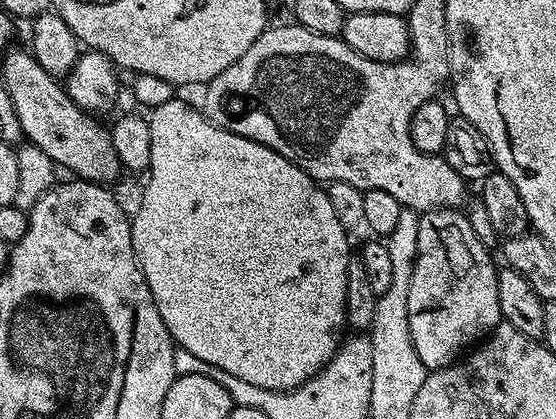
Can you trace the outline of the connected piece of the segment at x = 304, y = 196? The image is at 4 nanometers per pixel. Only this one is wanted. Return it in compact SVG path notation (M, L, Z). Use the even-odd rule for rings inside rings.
M174 96L167 100L167 104L152 107L147 117L151 128L151 164L147 171L149 183L141 194L141 207L138 208L137 215L134 213L131 218L133 251L147 280L147 288L155 300L155 308L159 308L159 316L163 316L163 324L167 324L167 332L180 349L182 346L191 357L214 366L209 367L214 371L222 370L217 372L230 374L230 379L247 380L247 384L268 390L294 390L296 386L302 386L333 359L343 342L341 329L346 329L347 326L345 297L347 264L351 257L350 235L335 217L326 187L271 148L219 128L198 107L196 110L195 107L180 102L180 97Z

